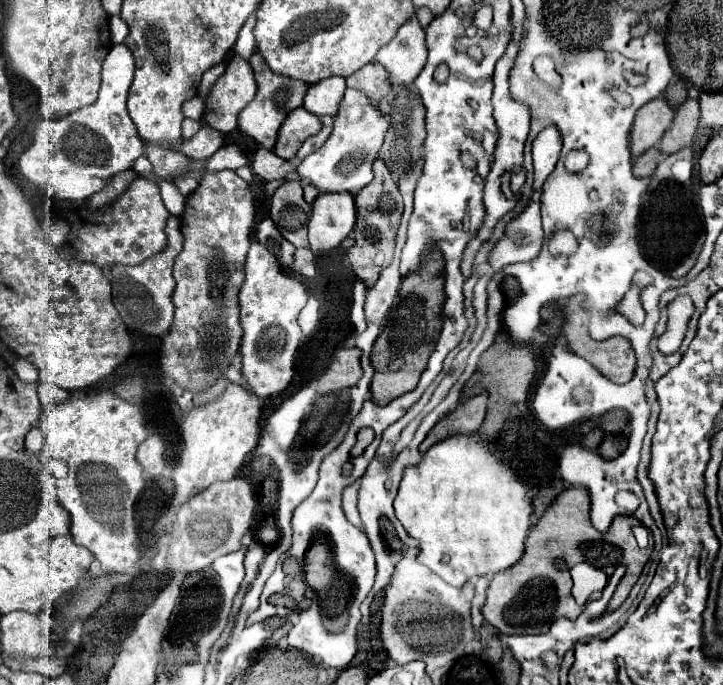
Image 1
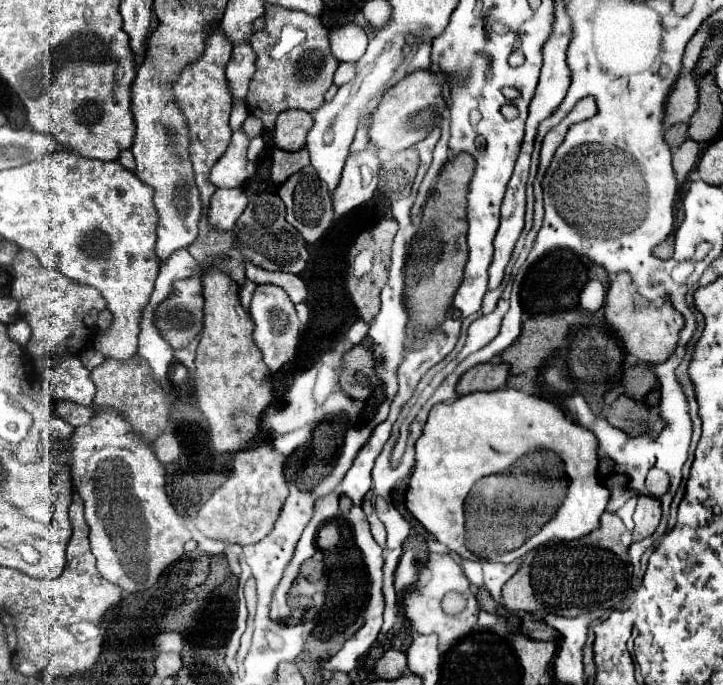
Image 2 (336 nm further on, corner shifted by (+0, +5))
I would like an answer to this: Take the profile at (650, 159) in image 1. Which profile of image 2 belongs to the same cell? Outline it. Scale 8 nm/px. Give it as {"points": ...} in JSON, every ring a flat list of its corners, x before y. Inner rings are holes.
{"points":[[675,124,665,130,665,140,669,142,669,146,673,150,687,138,687,128,689,128,689,124]]}

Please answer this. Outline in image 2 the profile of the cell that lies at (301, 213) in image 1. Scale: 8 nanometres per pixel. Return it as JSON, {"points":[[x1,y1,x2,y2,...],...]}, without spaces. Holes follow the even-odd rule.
{"points":[[305,166,303,170,289,176,279,188,279,198,287,206,287,222,291,222,291,226,295,226,303,234,303,238,311,244,317,242,325,234,325,230,331,226,331,222,335,220,333,202,331,202,327,184,317,176,313,166]]}

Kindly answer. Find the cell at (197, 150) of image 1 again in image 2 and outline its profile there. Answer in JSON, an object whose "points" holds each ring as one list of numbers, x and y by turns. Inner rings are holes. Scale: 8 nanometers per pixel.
{"points":[[235,100,233,102,233,110,231,110,231,130,237,130,243,126,245,118,249,116,249,110,247,110,247,104,245,100]]}

